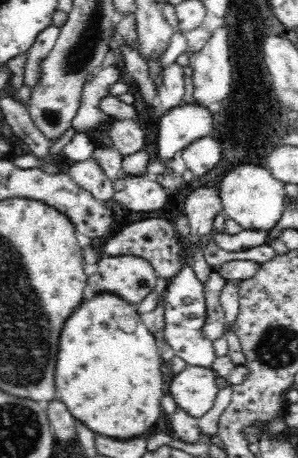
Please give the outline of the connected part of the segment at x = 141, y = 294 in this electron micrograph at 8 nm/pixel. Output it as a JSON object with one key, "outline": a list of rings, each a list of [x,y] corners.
{"outline":[[[103,255],[97,263],[98,271],[88,278],[95,292],[109,291],[138,306],[157,288],[157,271],[147,259]]]}

